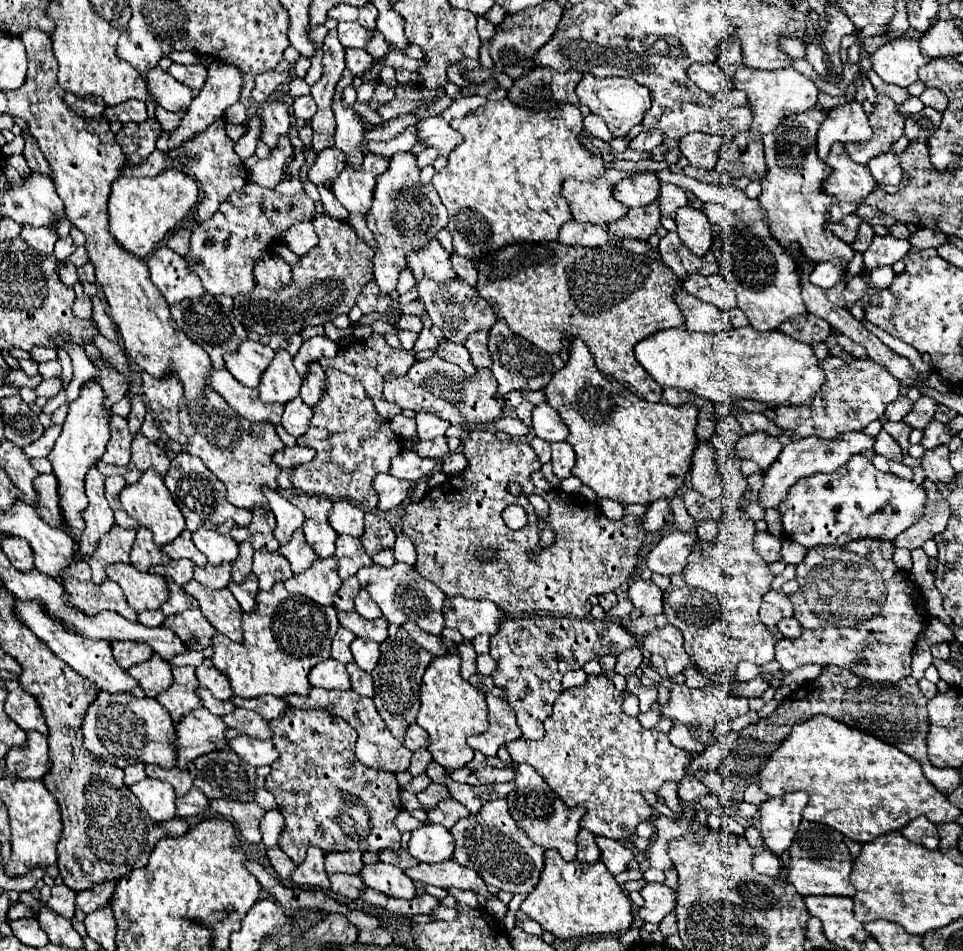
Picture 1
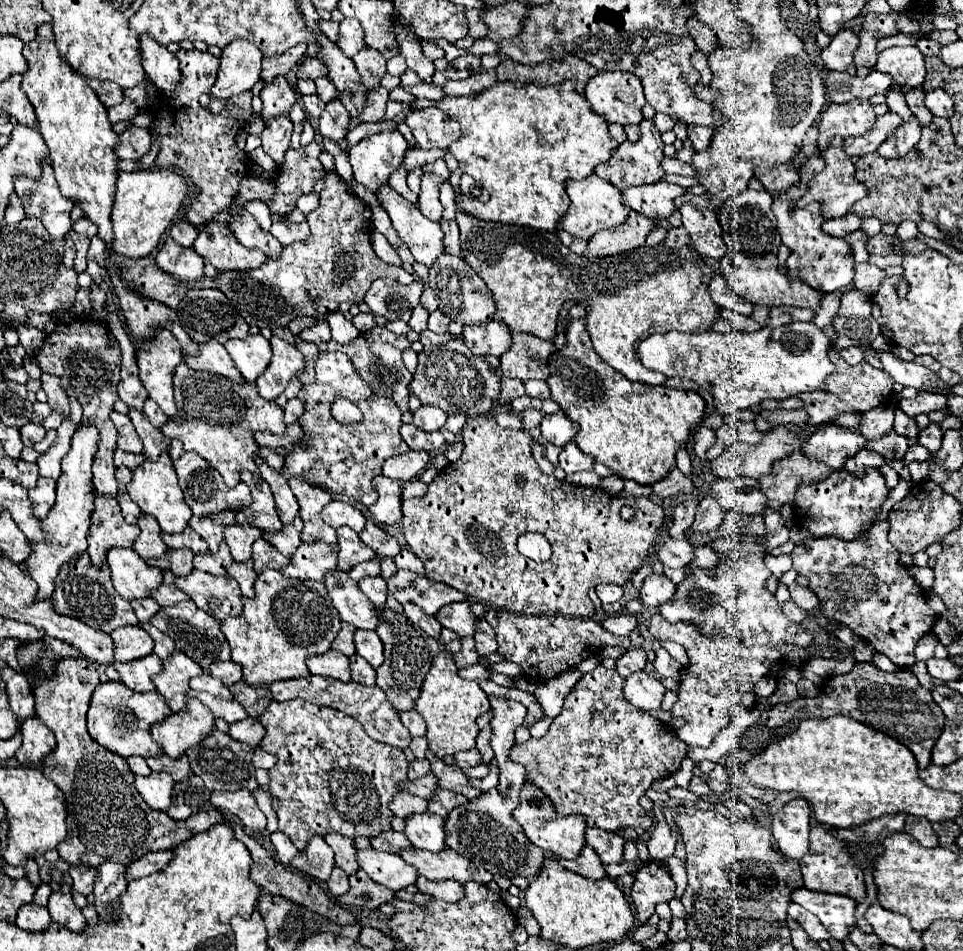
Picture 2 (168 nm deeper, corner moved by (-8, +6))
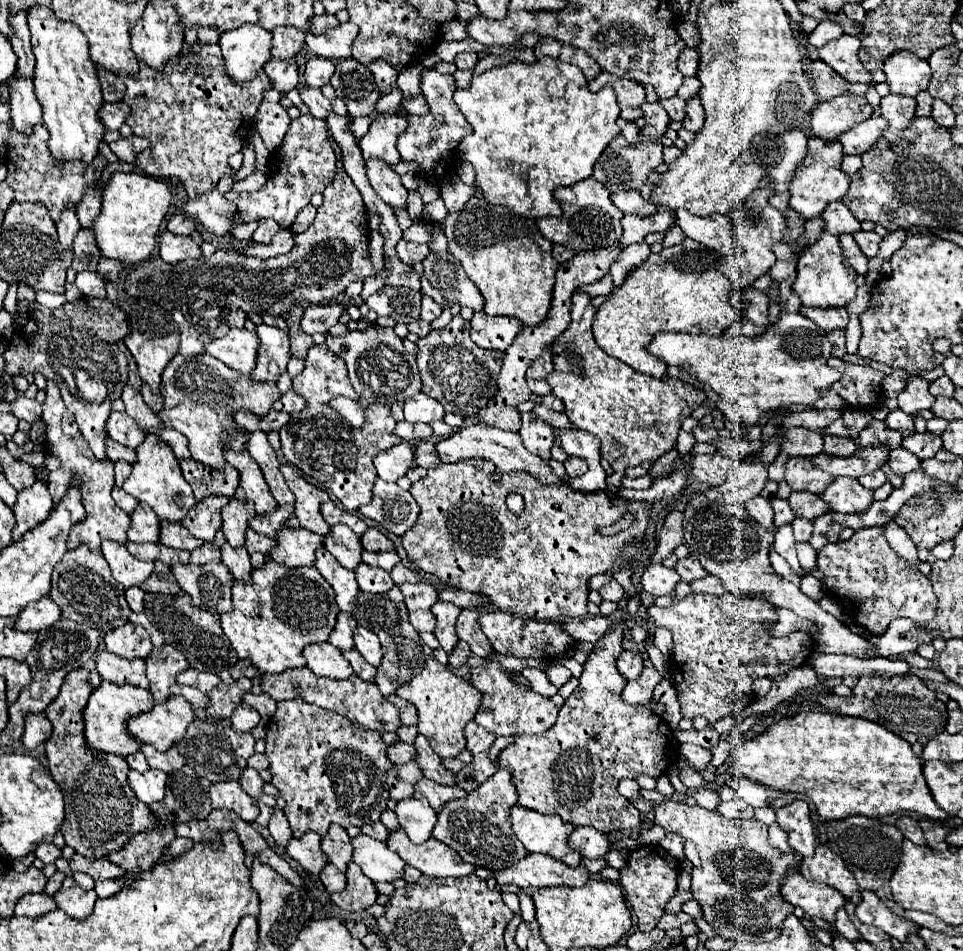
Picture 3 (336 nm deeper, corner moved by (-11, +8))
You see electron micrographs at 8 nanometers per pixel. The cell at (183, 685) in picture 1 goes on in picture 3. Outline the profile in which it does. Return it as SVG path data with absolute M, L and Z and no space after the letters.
M171 645L155 647L147 661L147 679L151 681L149 691L155 695L157 703L165 703L171 693L169 689L177 683L177 675L189 669L189 663L181 651Z

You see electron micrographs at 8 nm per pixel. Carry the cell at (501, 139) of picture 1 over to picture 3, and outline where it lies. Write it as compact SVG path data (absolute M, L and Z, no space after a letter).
M549 57L533 65L515 61L503 67L493 67L473 77L467 89L455 91L453 99L473 127L473 133L461 139L457 155L473 165L477 181L483 189L483 199L491 205L505 205L509 211L531 219L561 215L563 209L553 191L559 185L573 185L587 179L593 173L593 165L601 157L605 145L621 133L617 125L619 107L615 91L605 87L599 93L589 93L587 79L577 65L559 63Z

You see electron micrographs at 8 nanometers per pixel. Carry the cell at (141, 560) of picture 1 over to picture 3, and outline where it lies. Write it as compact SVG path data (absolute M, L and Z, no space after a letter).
M139 503L137 509L131 513L131 529L129 541L133 543L159 543L159 517L147 503Z

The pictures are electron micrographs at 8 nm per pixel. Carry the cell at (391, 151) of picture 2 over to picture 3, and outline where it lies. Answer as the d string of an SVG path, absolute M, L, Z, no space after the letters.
M379 115L371 123L367 135L359 141L363 161L379 159L387 165L401 163L401 155L395 143L397 143L397 137L405 133L405 127L407 127L407 119L399 115Z

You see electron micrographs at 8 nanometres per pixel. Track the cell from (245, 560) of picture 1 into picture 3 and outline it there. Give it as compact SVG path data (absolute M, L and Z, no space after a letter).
M235 497L223 507L223 533L231 547L245 545L245 531L249 529L249 519L255 517L253 503L239 503Z

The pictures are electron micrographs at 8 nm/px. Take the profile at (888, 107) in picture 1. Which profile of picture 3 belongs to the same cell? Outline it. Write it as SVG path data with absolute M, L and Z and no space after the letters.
M871 117L865 123L859 123L857 127L853 127L853 131L845 131L845 135L841 135L839 141L843 145L843 151L847 155L867 153L883 139L883 131L887 127L889 123L883 117Z

